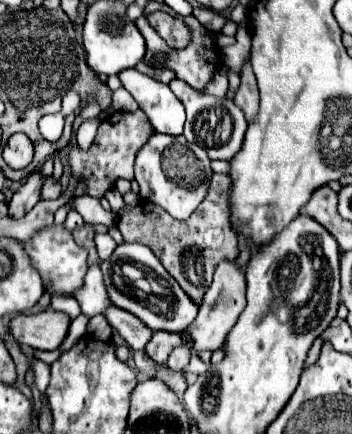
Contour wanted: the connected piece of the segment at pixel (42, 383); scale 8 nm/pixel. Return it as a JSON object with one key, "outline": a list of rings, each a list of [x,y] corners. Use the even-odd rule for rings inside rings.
{"outline":[[[38,359],[30,361],[30,367],[32,367],[34,373],[36,373],[36,385],[38,385],[38,389],[44,393],[46,387],[48,387],[48,381],[50,381],[50,367],[48,367],[46,363],[38,361]]]}

